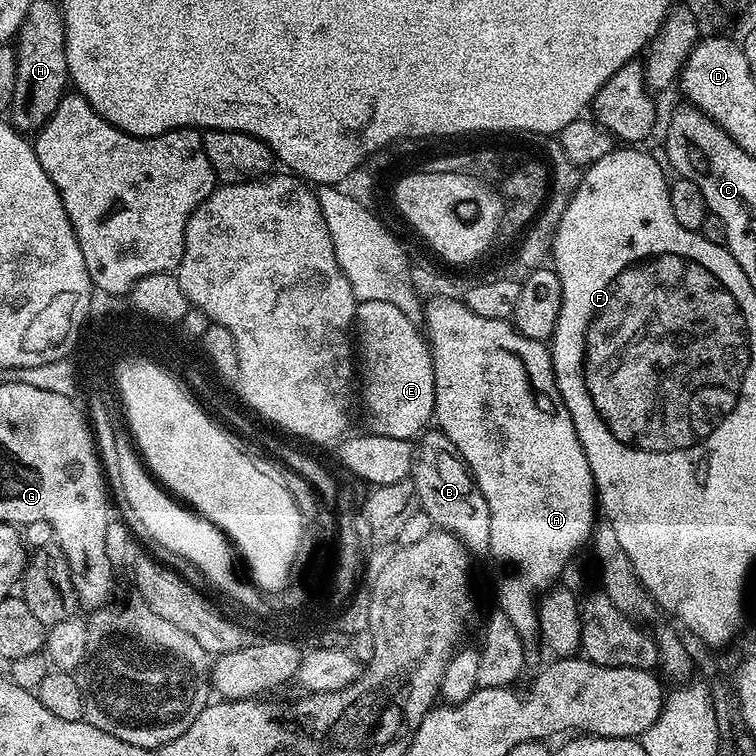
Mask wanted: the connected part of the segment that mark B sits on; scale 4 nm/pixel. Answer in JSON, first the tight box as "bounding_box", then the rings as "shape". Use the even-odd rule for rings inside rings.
{"bounding_box":[410,430,490,553],"shape":[[[428,430],[419,437],[414,448],[410,479],[416,487],[419,507],[426,514],[430,514],[437,529],[458,537],[469,553],[488,552],[490,512],[486,506],[486,498],[482,498],[482,494],[476,489],[476,480],[456,452],[454,442],[450,442],[444,432]]]}

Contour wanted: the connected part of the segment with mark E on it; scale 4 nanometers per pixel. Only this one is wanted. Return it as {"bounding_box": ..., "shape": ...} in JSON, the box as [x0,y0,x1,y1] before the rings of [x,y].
{"bounding_box":[354,301,436,440],"shape":[[[362,301],[356,306],[354,340],[358,345],[358,376],[364,379],[364,404],[368,407],[368,424],[372,427],[369,429],[375,435],[386,438],[412,440],[419,437],[429,427],[436,407],[432,352],[418,324],[406,318],[402,310],[390,302]]]}

